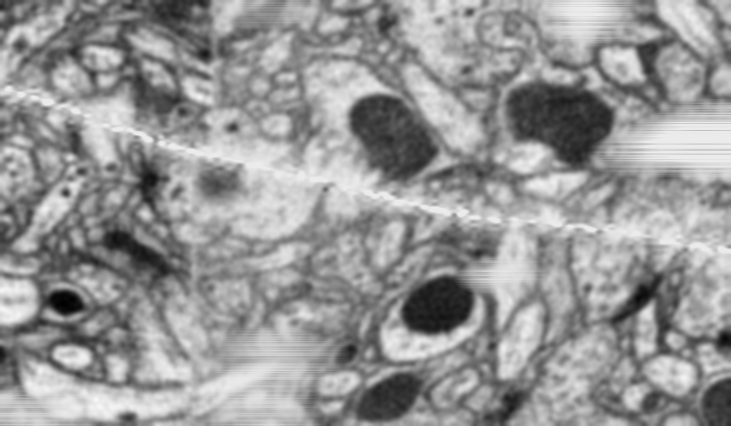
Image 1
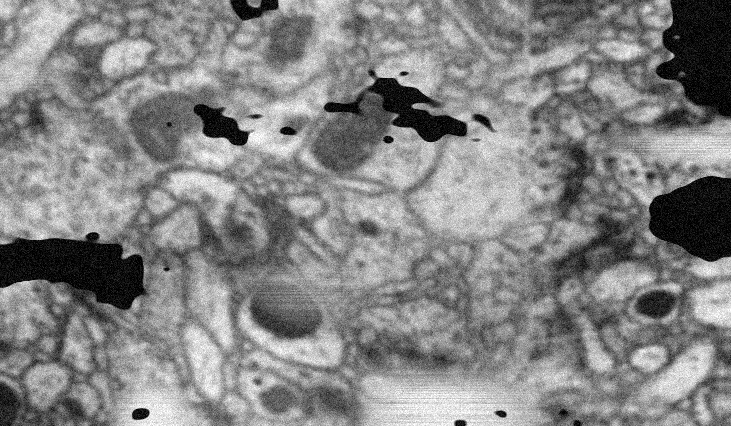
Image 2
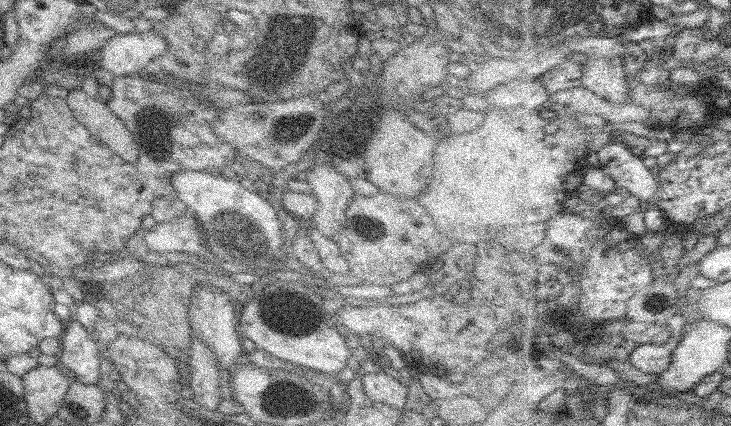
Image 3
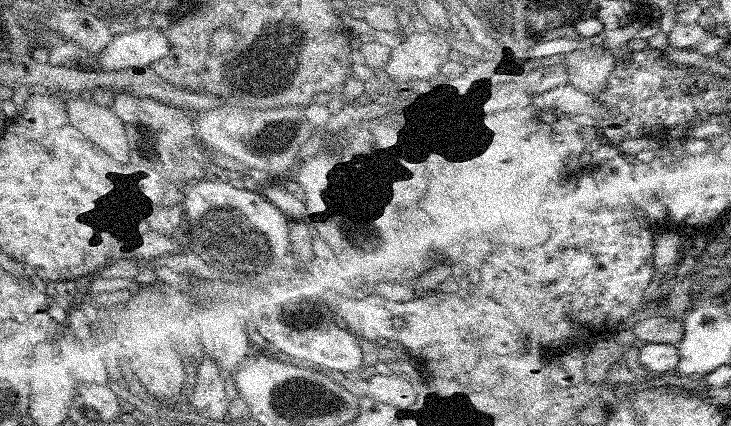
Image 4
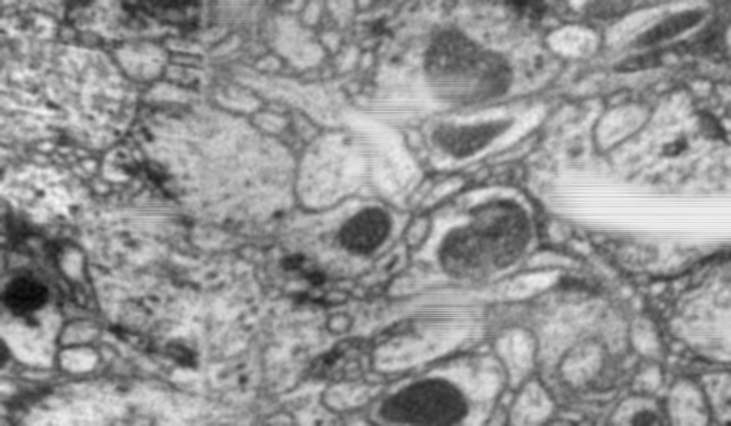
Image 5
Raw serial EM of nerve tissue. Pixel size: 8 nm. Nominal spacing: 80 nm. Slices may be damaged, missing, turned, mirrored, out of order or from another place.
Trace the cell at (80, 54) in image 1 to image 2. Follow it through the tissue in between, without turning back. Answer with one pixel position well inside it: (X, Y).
(630, 54)

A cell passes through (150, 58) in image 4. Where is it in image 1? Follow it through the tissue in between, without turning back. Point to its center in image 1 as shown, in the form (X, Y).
(621, 62)

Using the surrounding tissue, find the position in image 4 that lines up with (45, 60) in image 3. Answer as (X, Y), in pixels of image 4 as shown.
(37, 62)

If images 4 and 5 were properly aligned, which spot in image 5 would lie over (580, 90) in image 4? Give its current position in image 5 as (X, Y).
(142, 88)

